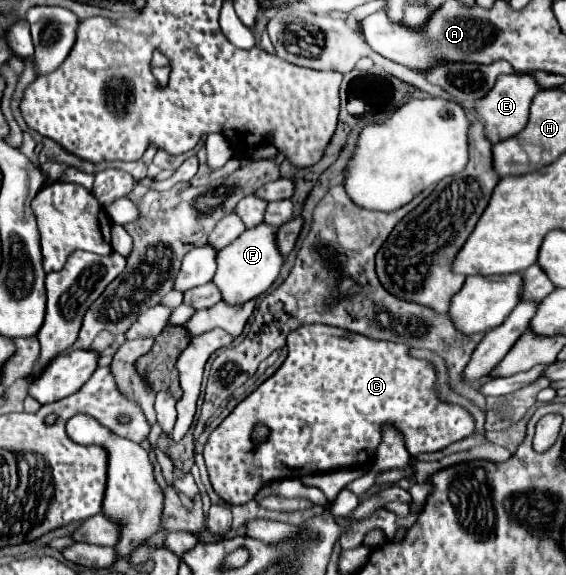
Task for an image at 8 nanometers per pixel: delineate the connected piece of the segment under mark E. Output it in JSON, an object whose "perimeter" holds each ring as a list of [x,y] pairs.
{"perimeter":[[[509,74],[509,76],[499,76],[495,86],[479,102],[475,102],[475,112],[483,120],[485,136],[487,136],[487,140],[491,140],[491,144],[507,140],[507,138],[515,136],[521,128],[525,128],[527,118],[529,118],[529,106],[537,92],[539,92],[539,86],[533,76]]]}

